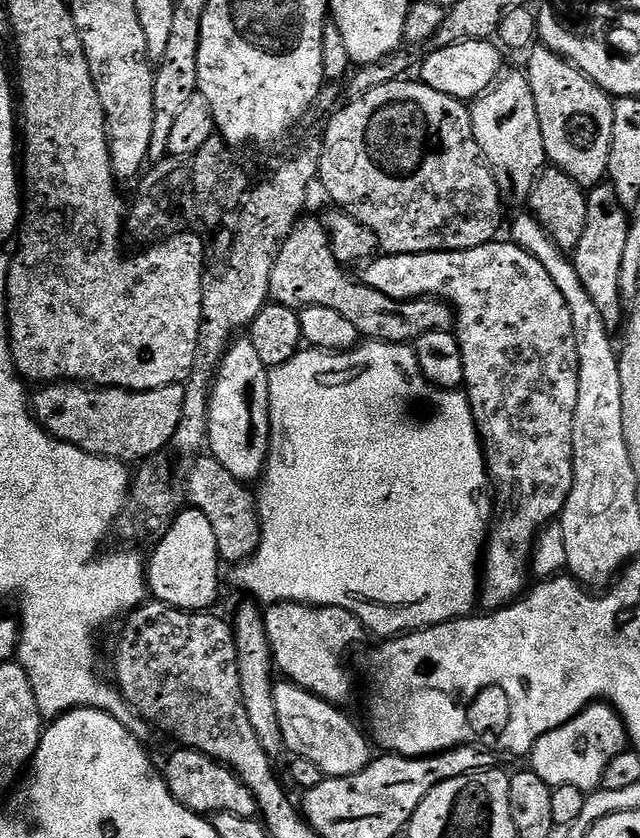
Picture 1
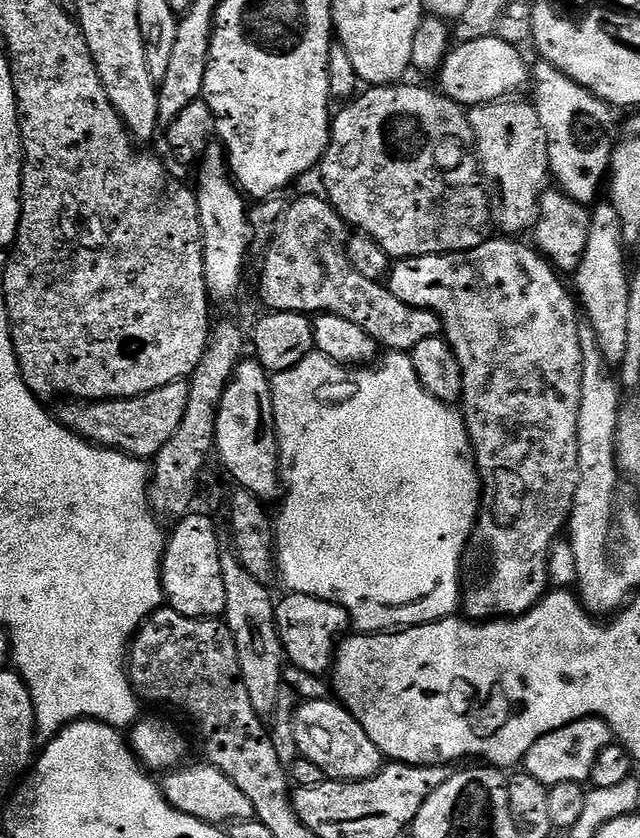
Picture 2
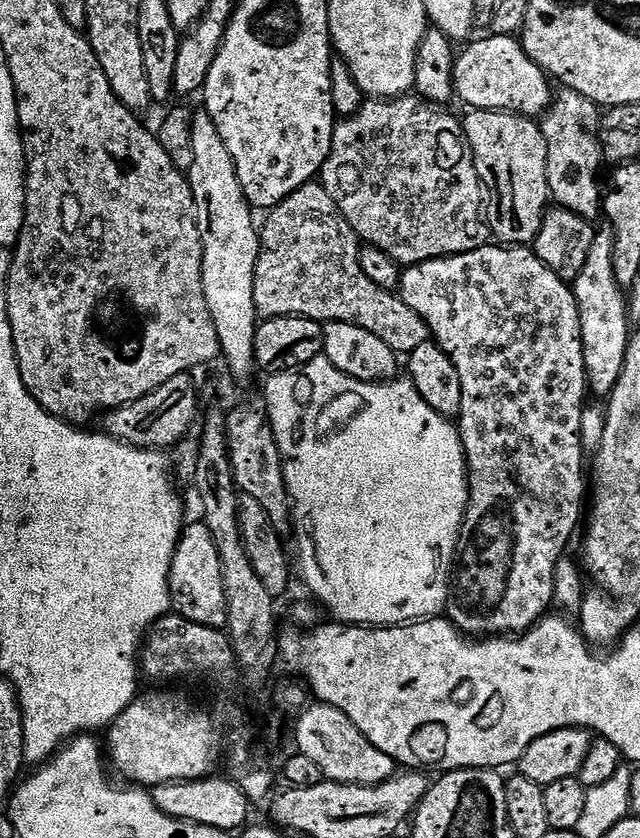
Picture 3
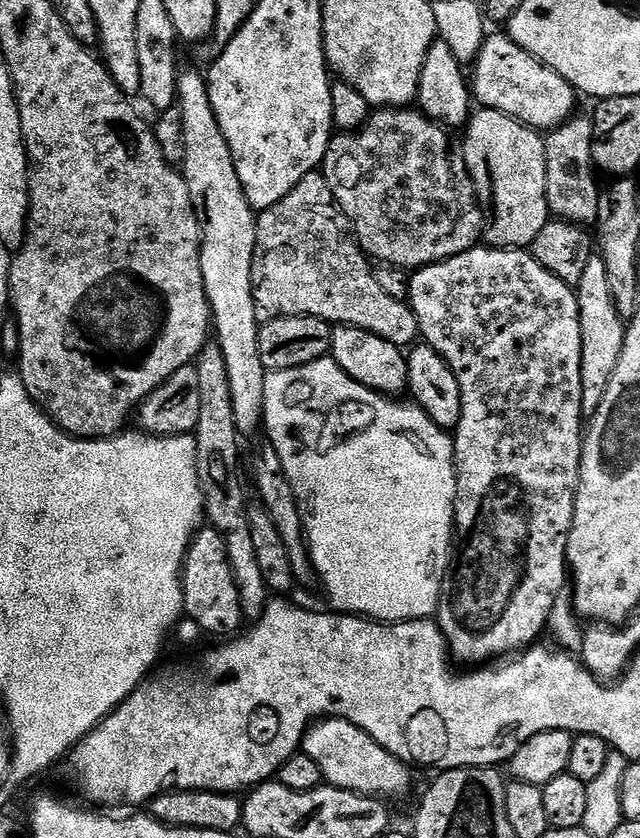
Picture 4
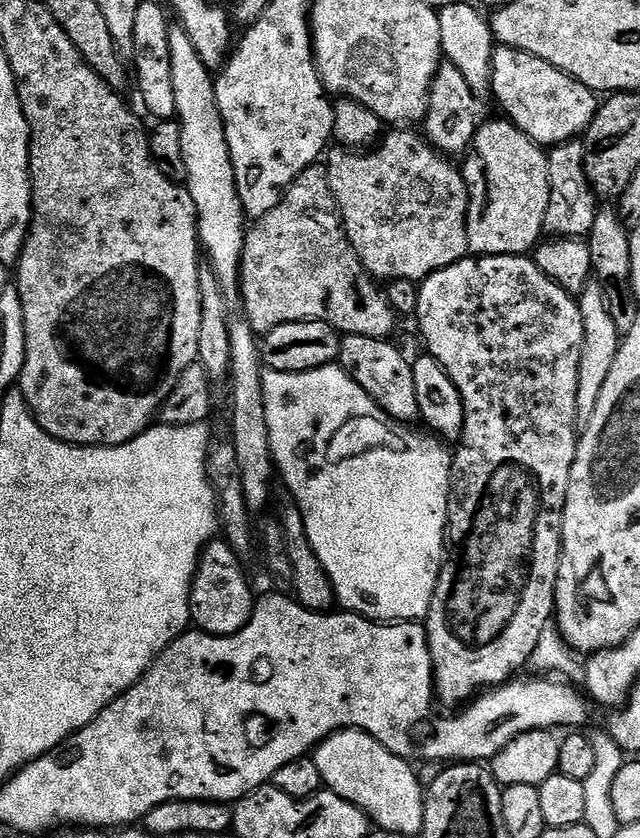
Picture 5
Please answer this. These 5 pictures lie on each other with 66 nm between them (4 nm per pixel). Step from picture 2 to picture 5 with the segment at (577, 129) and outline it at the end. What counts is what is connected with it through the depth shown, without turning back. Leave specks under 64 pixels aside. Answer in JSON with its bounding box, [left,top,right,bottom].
[544,138,598,238]

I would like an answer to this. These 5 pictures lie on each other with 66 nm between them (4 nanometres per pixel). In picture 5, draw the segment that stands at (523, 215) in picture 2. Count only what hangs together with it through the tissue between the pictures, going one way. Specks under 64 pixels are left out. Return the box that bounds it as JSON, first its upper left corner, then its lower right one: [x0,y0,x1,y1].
[462,118,550,256]

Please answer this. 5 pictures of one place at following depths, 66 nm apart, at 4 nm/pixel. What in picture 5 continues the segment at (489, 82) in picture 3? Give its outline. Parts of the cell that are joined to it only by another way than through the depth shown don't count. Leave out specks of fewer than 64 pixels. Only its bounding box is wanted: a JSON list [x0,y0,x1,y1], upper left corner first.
[491,47,598,146]

